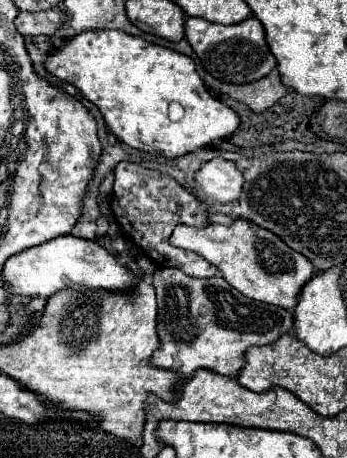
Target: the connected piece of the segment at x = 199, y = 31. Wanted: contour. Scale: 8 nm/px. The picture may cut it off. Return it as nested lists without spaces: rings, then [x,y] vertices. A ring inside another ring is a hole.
[[[188,17],[184,35],[194,53],[198,55],[202,67],[220,81],[238,85],[252,83],[268,75],[276,67],[276,59],[266,45],[264,27],[256,17],[248,17],[236,25],[216,25],[200,17]]]

